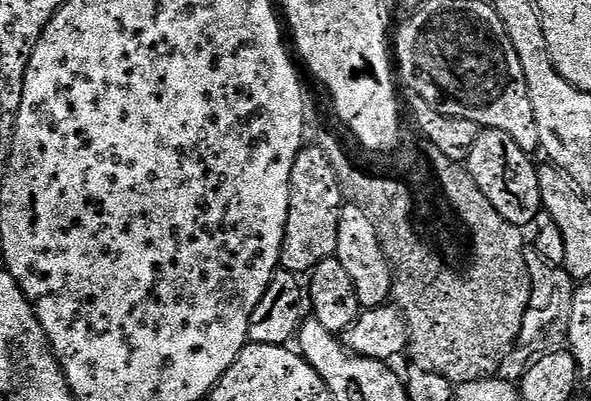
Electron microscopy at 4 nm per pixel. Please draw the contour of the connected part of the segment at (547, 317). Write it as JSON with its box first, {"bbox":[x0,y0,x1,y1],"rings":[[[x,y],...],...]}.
{"bbox":[507,247,574,379],"rings":[[[534,247],[525,248],[524,258],[526,259],[528,274],[532,280],[532,298],[528,304],[528,314],[524,320],[520,336],[525,342],[527,340],[532,342],[528,345],[529,350],[520,347],[508,357],[507,372],[512,372],[513,375],[511,374],[511,376],[516,379],[523,377],[525,369],[532,364],[534,355],[555,353],[567,342],[567,328],[570,324],[574,290],[574,282],[568,270],[559,265],[546,263],[546,259],[542,259],[542,255],[538,255],[538,251]]]}

